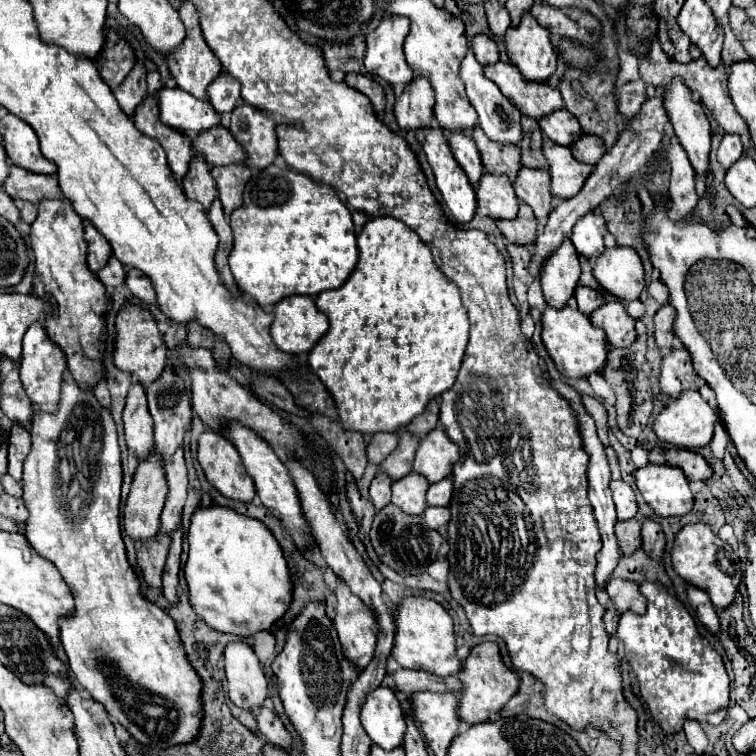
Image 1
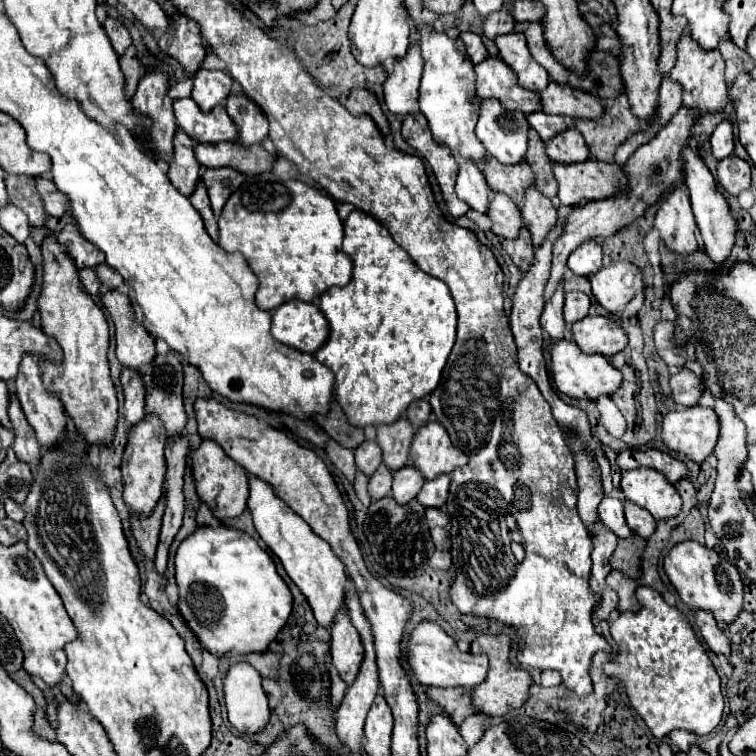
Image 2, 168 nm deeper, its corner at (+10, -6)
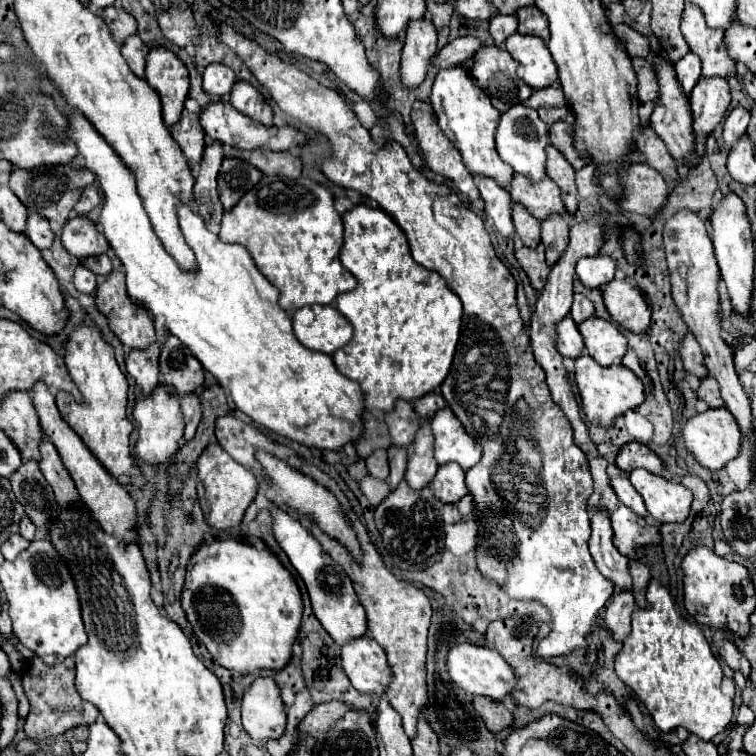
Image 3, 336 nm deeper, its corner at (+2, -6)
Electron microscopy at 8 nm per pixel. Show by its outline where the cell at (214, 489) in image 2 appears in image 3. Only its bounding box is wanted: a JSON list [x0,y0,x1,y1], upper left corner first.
[196,444,258,530]

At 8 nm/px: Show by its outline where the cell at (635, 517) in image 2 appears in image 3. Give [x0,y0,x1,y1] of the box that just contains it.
[610,478,648,516]

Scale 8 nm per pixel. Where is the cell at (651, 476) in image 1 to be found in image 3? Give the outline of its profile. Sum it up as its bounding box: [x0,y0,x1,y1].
[630,468,692,522]

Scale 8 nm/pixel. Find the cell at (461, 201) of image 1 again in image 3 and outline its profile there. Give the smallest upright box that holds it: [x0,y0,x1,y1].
[412,102,480,200]

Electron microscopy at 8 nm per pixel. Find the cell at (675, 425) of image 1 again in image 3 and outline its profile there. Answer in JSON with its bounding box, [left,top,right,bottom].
[682,408,742,470]

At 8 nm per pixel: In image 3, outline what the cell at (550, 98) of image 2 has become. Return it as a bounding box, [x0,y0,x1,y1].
[524,86,570,110]

